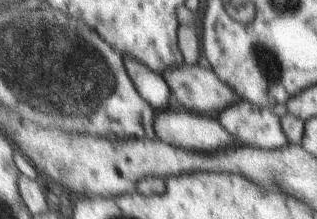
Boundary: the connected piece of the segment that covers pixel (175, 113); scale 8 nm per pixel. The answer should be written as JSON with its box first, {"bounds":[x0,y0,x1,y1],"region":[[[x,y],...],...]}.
{"bounds":[154,110,242,150],"region":[[[164,110],[154,120],[154,128],[158,136],[174,146],[184,150],[218,150],[224,146],[233,149],[242,145],[237,139],[222,128],[222,124],[214,116],[196,114],[188,110]]]}

